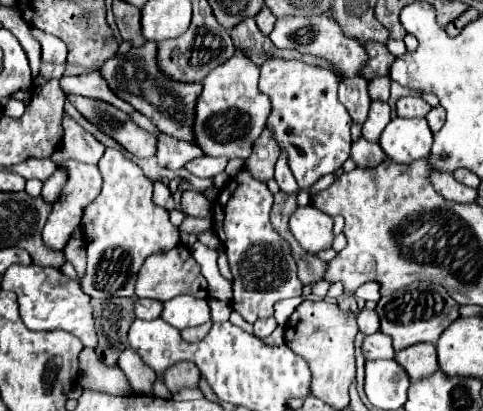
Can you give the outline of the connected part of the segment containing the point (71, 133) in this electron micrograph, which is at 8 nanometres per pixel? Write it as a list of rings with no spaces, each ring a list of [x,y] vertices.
[[[64,113],[64,139],[60,149],[52,155],[52,161],[56,165],[62,165],[70,159],[80,163],[98,163],[98,159],[104,153],[104,145],[96,141],[88,131],[84,131],[74,119],[70,119]]]

